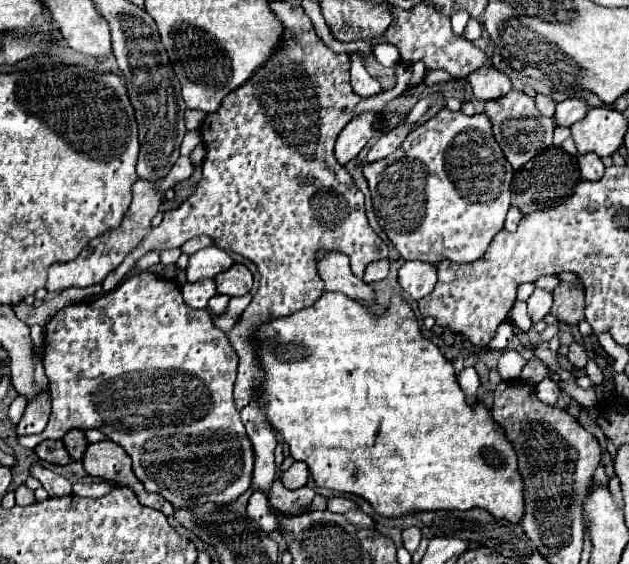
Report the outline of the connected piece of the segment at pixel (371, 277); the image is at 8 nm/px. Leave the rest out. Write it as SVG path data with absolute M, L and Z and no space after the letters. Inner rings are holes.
M377 260L369 263L364 273L364 281L376 281L387 276L389 272L389 262L387 260Z

